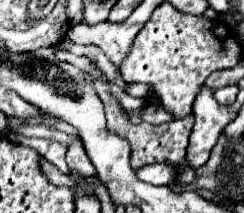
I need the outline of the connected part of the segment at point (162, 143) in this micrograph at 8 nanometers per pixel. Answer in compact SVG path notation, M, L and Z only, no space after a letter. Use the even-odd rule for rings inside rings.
M99 80L99 86L95 84L97 88L97 94L99 98L103 100L103 104L107 106L107 116L109 120L113 120L111 124L111 130L115 130L119 136L125 136L131 144L131 156L130 165L133 166L133 170L145 166L145 164L153 164L153 162L169 162L177 168L181 168L179 172L179 184L189 184L189 182L195 182L197 176L193 170L187 170L183 168L185 164L185 150L187 150L187 142L189 142L189 134L191 134L191 128L193 128L193 114L185 116L185 118L179 118L179 120L173 120L169 124L161 124L161 126L155 126L155 124L149 124L149 122L139 122L139 124L131 124L129 122L129 116L125 114L125 108L121 106L121 102L115 98L111 98L109 94L109 88L105 82ZM115 108L115 110L113 110Z

